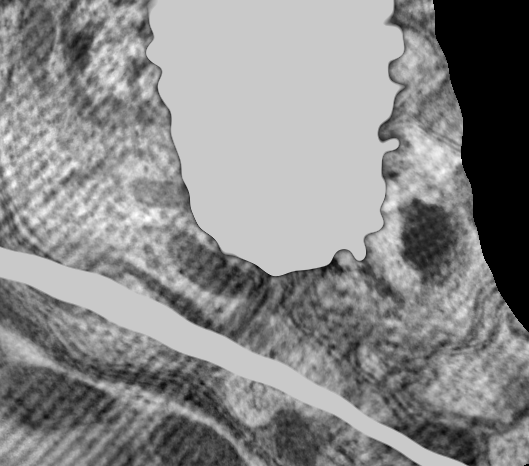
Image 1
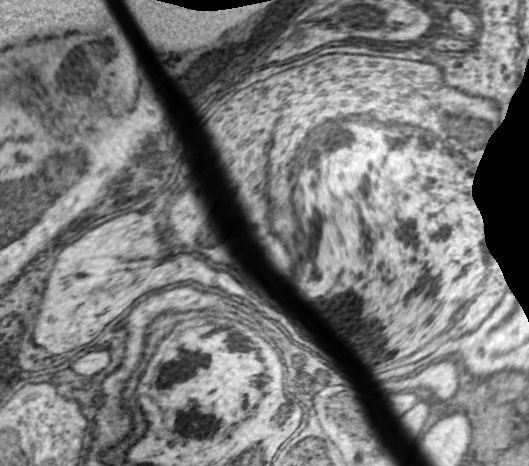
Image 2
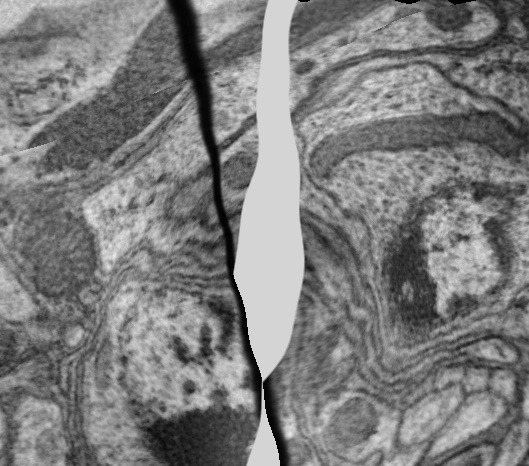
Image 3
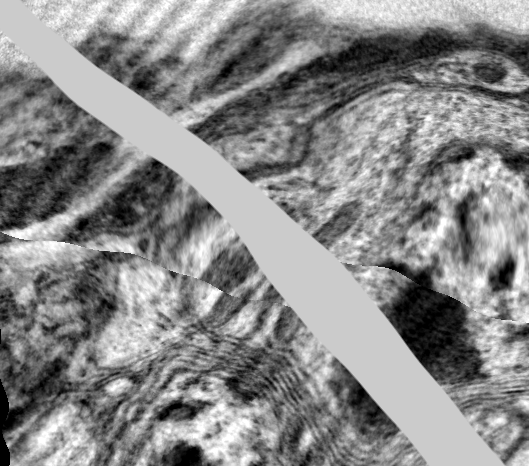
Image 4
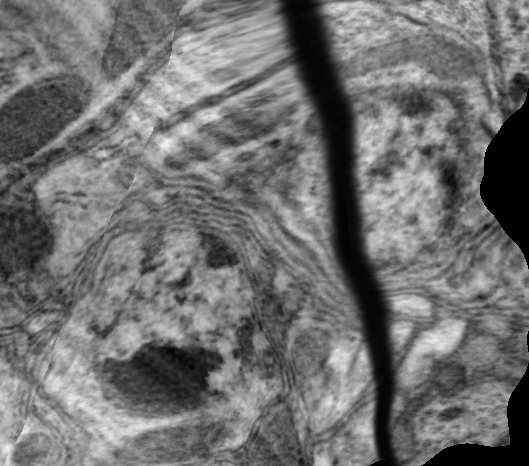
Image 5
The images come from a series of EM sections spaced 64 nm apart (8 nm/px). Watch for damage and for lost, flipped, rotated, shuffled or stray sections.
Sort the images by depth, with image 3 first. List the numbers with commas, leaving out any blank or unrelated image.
3, 5, 1, 4, 2

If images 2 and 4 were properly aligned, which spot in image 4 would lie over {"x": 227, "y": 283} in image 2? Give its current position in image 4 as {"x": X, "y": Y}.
{"x": 225, "y": 354}

